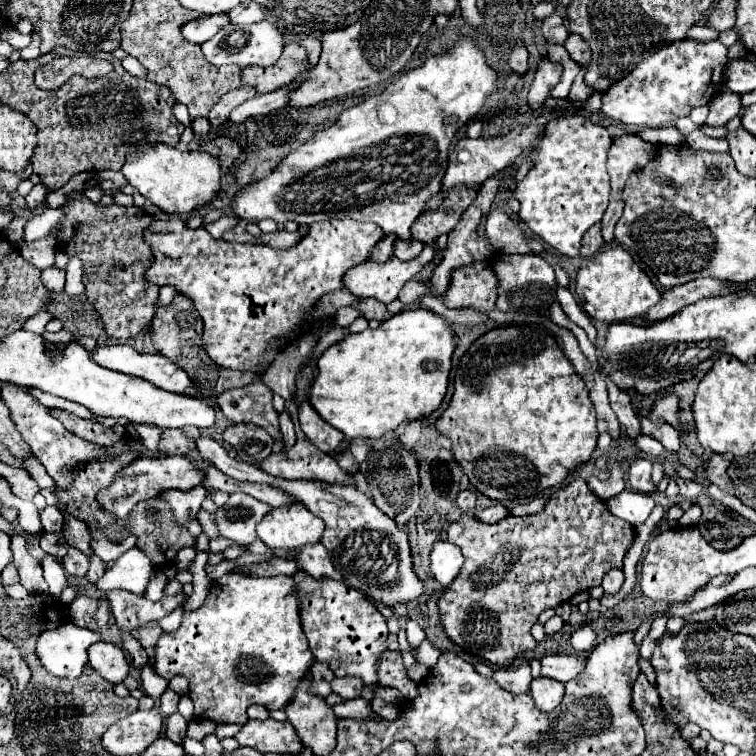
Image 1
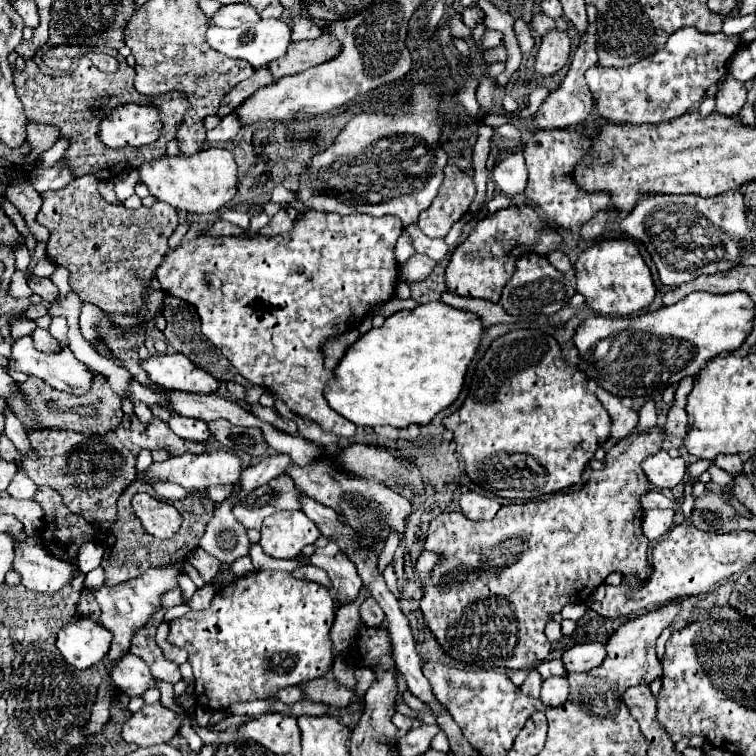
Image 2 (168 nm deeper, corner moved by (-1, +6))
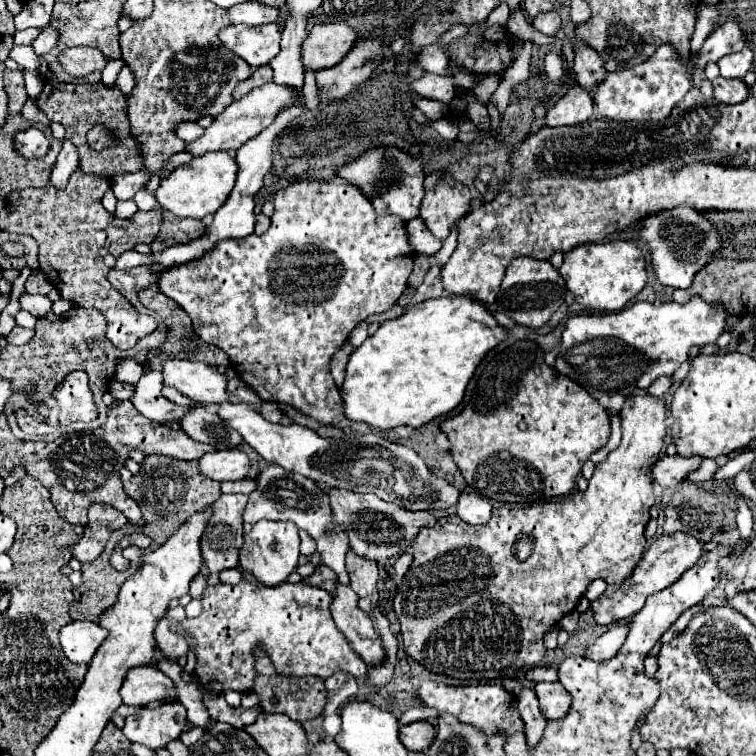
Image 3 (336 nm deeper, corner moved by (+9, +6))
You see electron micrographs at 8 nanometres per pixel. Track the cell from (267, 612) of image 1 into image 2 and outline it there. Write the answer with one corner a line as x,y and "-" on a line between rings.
264,570
242,576
232,586
224,588
212,598
210,608
200,612
190,610
182,618
172,620
168,642
188,652
188,662
192,664
196,678
194,694
196,698
204,696
204,700
198,700
198,704
208,706
210,710
228,710
228,706
234,702
262,700
280,688
298,686
324,676
334,662
334,644
330,638
334,616
336,602
328,588
314,582
296,580
288,572

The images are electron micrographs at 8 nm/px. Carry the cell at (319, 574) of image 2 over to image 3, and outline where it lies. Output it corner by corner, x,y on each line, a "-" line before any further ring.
318,566
316,572
308,578
302,578
302,582
306,582
308,586
318,586
330,594
334,594
334,584
336,584
336,574
332,574
332,570
328,570
328,566

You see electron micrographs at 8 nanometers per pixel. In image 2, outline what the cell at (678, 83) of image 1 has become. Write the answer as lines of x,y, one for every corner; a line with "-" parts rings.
680,28
654,56
628,68
592,66
586,70
586,82
592,90
598,112
606,120
634,126
656,126
698,110
708,86
726,76
726,64
738,46
740,36
726,36
724,32
702,34
696,28

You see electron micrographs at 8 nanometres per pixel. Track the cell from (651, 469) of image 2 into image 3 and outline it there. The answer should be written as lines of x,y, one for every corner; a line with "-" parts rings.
678,454
664,456
652,466
652,476
662,488
674,488
688,476
688,472
692,472
700,466
700,460
702,458
696,458
696,456
692,456
692,458
682,458

